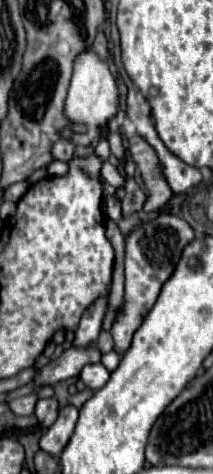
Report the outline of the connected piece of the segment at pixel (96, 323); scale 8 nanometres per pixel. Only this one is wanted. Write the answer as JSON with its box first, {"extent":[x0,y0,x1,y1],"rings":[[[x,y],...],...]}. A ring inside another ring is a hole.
{"extent":[72,298,108,348],"rings":[[[100,298],[84,312],[84,316],[82,316],[82,320],[76,328],[74,342],[72,342],[76,348],[88,348],[90,344],[94,344],[94,340],[98,338],[98,332],[102,328],[102,318],[104,318],[106,304],[108,304],[108,300]]]}

